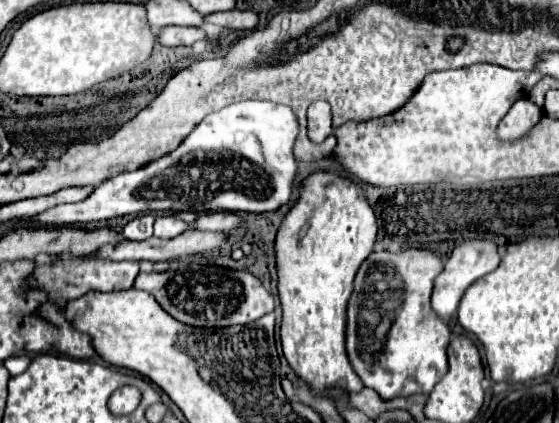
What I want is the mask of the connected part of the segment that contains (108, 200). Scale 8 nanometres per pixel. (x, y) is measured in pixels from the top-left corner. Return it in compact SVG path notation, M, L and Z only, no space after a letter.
M236 102L216 114L210 114L202 120L200 126L168 156L160 160L152 160L150 164L134 170L124 172L114 178L108 178L94 192L78 202L78 204L60 204L54 206L38 216L34 216L40 224L52 226L70 226L70 224L88 224L98 220L110 220L124 214L140 214L140 212L210 212L210 210L248 210L248 212L266 212L276 210L290 200L292 194L292 180L296 176L296 158L292 154L294 140L298 136L298 122L294 112L288 106L274 104L274 102Z

